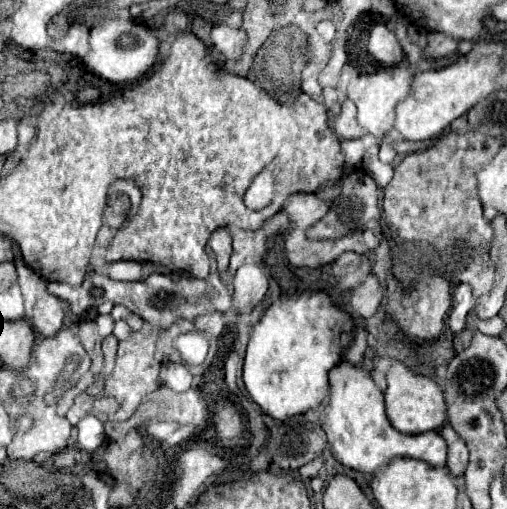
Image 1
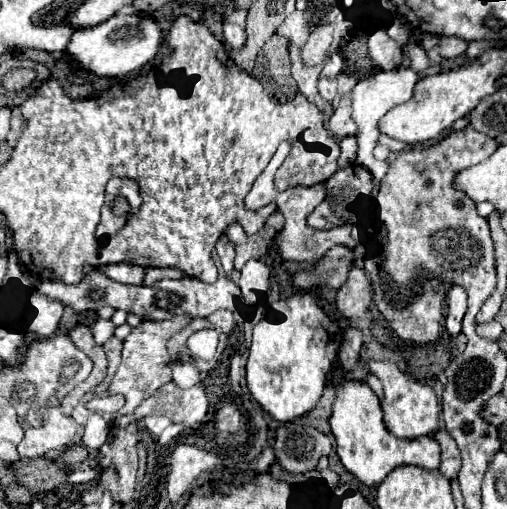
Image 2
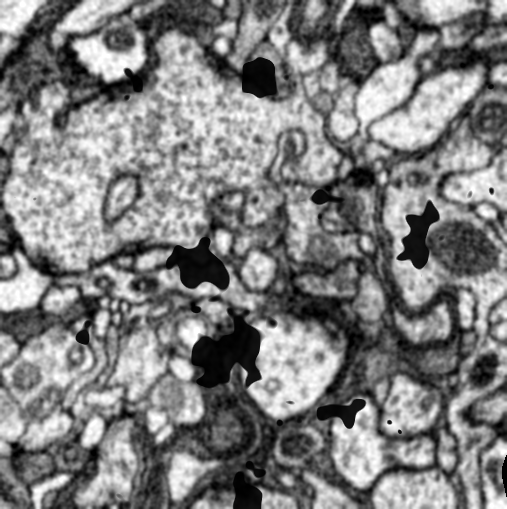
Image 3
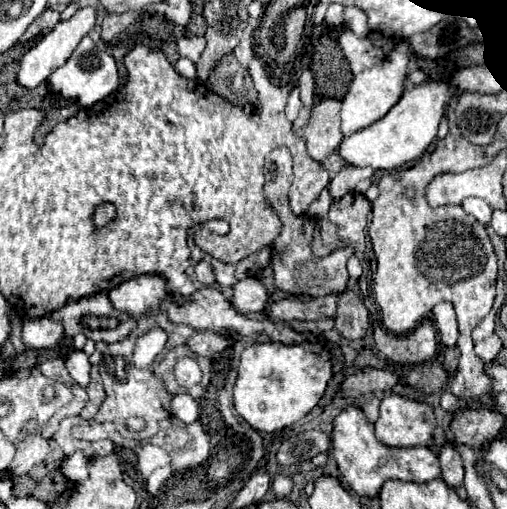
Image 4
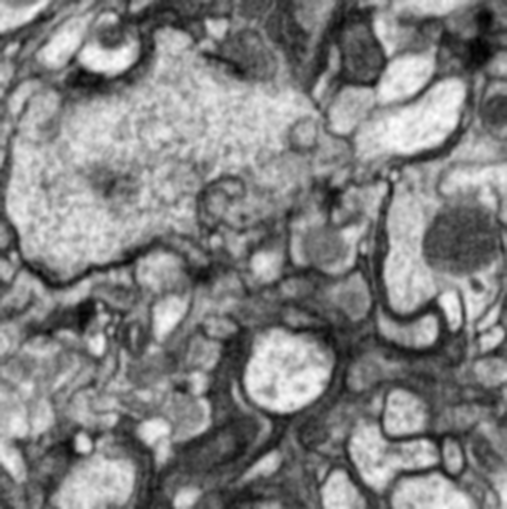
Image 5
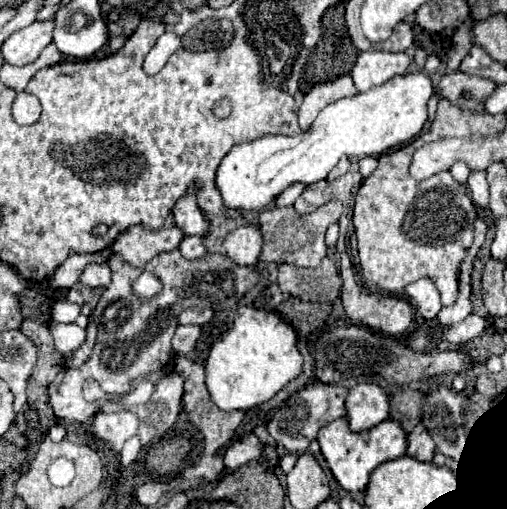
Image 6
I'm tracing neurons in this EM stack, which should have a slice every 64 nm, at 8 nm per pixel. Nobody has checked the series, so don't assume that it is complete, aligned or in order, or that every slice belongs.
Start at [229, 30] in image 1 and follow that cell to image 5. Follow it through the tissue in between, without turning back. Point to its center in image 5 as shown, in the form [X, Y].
[208, 47]

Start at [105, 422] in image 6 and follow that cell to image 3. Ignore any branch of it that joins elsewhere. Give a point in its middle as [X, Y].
[155, 419]

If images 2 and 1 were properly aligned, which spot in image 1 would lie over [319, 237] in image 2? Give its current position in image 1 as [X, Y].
[326, 244]

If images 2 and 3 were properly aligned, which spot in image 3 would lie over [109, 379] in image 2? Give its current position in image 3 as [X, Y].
[108, 369]

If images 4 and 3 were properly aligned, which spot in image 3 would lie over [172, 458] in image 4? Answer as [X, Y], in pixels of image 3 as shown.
[172, 418]

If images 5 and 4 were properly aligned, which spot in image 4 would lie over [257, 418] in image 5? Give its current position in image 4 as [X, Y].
[248, 437]

